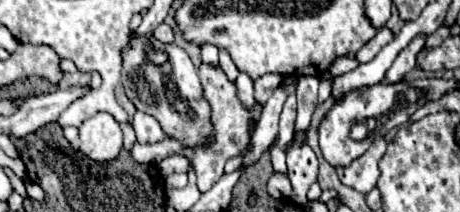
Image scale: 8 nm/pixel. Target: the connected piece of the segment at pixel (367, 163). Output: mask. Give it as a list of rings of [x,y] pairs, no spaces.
[[[384,138],[374,140],[372,146],[358,160],[354,160],[350,166],[336,168],[340,182],[362,192],[362,194],[368,194],[378,182],[378,176],[380,176],[378,162],[384,154],[386,154],[386,140]]]

